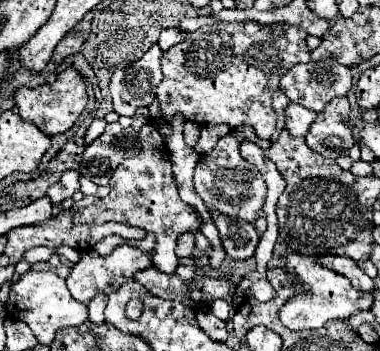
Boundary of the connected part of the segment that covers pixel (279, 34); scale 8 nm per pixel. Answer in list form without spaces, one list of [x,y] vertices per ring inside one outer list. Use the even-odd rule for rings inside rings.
[[[216,21],[212,25],[204,25],[188,37],[170,47],[162,57],[162,73],[164,79],[156,87],[156,97],[160,101],[160,111],[166,121],[170,121],[176,113],[182,113],[186,119],[204,123],[226,123],[230,127],[248,123],[254,127],[260,139],[270,139],[276,129],[276,111],[272,107],[272,95],[280,87],[280,77],[292,69],[292,65],[308,63],[310,51],[306,47],[306,33],[294,25],[274,25],[262,27],[258,23],[224,23]]]

